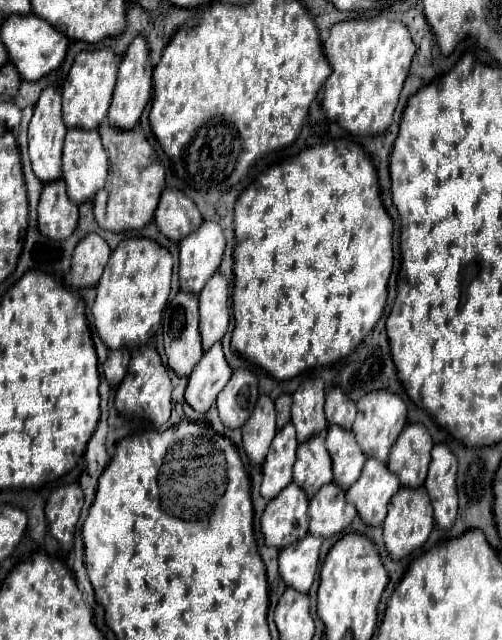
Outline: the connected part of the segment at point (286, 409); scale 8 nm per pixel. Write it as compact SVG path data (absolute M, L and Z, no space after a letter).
M281 394L275 400L275 410L277 410L277 428L281 430L289 420L291 420L291 396L289 394Z

